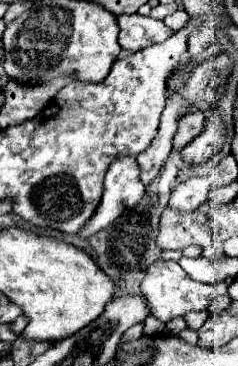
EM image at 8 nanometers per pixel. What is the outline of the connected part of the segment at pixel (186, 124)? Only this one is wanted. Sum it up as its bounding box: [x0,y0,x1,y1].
[174,109,204,151]

